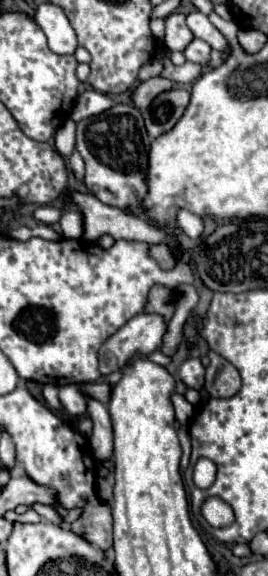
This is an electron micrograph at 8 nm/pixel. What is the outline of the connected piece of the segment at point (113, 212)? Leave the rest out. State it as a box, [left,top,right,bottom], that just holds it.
[62,191,170,243]

